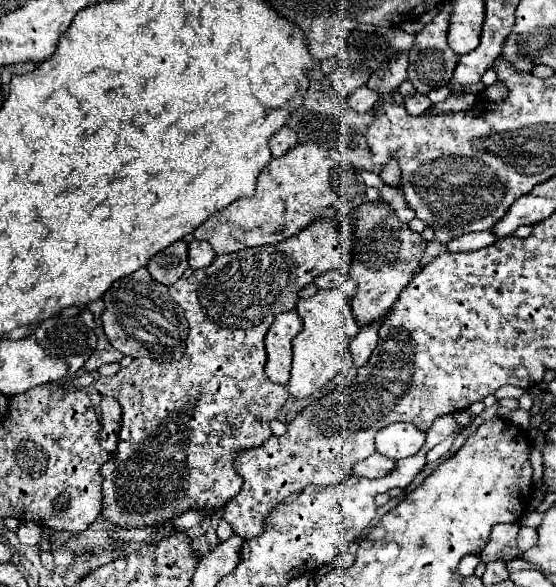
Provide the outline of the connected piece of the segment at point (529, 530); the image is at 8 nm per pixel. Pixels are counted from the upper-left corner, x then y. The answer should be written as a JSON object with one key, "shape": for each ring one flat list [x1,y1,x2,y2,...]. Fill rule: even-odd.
{"shape":[[520,527,518,533,518,551,526,551,538,543,538,531,534,527]]}

